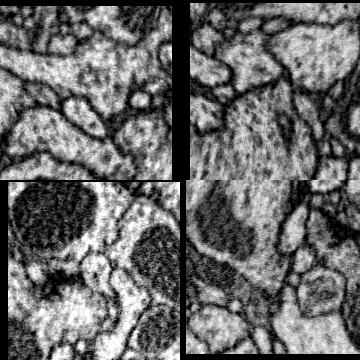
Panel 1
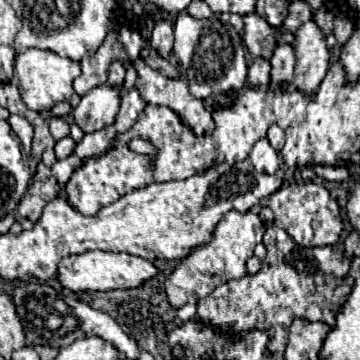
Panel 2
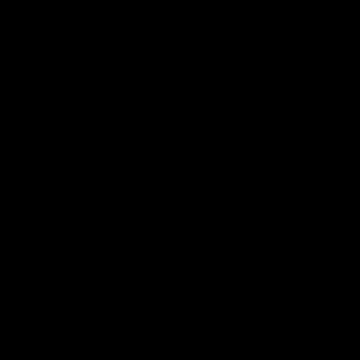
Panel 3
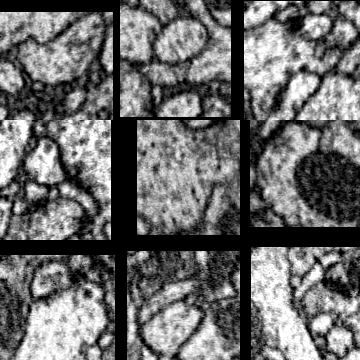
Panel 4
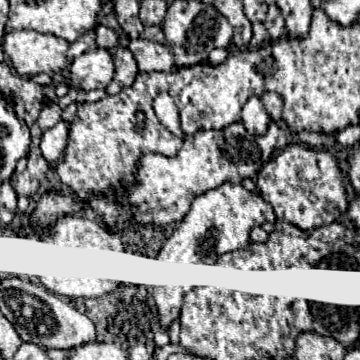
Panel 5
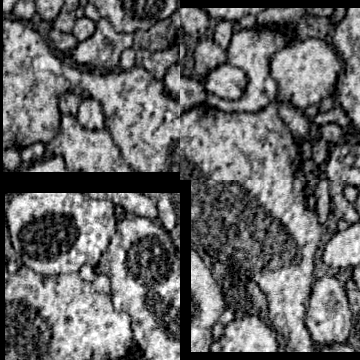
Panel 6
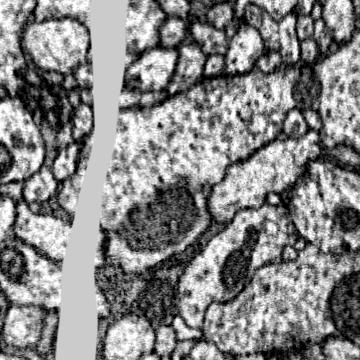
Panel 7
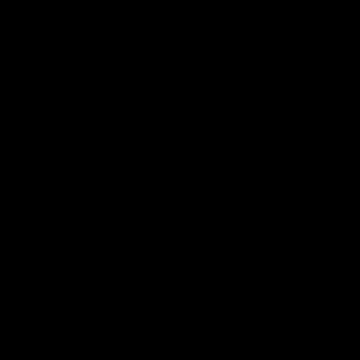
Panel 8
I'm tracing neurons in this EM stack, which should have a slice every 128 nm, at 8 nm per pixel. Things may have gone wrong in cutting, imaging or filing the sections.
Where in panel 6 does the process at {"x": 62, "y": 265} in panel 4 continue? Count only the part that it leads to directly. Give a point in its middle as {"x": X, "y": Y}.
{"x": 327, "y": 319}

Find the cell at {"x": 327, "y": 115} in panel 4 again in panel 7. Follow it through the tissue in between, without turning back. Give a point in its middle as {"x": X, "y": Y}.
{"x": 280, "y": 164}

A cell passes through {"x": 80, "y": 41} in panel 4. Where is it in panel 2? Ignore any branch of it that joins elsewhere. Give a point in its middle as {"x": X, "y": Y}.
{"x": 44, "y": 77}

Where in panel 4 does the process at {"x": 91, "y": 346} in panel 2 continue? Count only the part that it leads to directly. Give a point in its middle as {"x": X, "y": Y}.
{"x": 170, "y": 327}

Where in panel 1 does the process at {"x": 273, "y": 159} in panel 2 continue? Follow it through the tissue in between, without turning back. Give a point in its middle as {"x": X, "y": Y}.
{"x": 76, "y": 110}

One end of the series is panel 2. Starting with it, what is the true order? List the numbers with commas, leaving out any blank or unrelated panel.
2, 5, 7, 6, 1, 4

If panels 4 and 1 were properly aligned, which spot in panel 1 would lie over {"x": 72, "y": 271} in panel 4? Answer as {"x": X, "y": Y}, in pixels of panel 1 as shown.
{"x": 299, "y": 268}

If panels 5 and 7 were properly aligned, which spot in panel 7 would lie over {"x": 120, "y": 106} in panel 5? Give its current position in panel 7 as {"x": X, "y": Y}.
{"x": 163, "y": 118}

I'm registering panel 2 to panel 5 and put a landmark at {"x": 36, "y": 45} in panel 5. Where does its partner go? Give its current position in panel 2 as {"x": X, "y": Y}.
{"x": 47, "y": 65}

